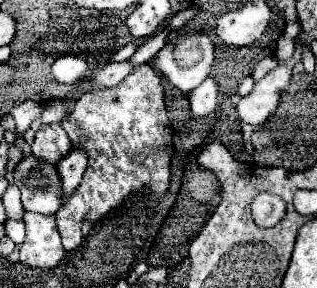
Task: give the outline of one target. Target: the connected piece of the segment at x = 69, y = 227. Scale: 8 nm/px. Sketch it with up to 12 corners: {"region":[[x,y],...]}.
{"region":[[140,65],[62,121],[88,169],[56,213],[66,251],[142,187],[170,183],[160,77]]}

